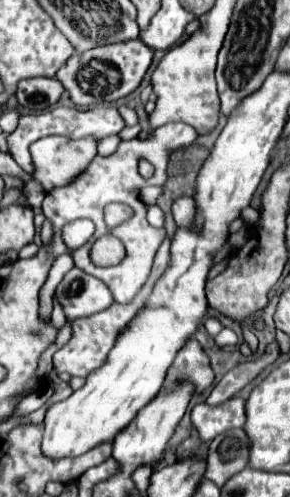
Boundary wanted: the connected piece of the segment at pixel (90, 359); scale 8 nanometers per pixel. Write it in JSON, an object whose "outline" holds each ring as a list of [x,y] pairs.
{"outline":[[[165,237],[161,247],[157,249],[149,281],[145,283],[141,293],[131,303],[127,303],[127,305],[113,303],[109,309],[99,311],[97,315],[73,321],[73,333],[71,333],[69,343],[65,347],[61,347],[59,351],[55,351],[55,355],[53,355],[53,367],[55,369],[69,371],[69,375],[87,375],[87,369],[97,369],[97,365],[101,365],[105,361],[105,355],[109,353],[109,345],[113,345],[113,339],[117,339],[121,327],[125,327],[125,323],[129,323],[129,319],[133,319],[133,315],[139,311],[139,307],[149,297],[149,291],[153,291],[153,283],[157,283],[157,279],[161,277],[161,271],[165,271],[165,267],[169,265],[169,243],[171,241]]]}

